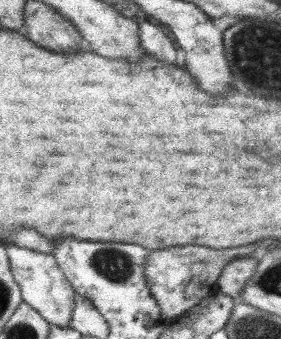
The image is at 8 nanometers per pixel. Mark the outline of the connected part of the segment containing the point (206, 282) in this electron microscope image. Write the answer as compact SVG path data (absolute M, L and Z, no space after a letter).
M251 243L242 247L214 249L206 246L175 246L163 250L150 251L146 260L146 283L149 292L161 308L168 321L174 321L185 312L197 307L205 297L216 290L217 279L227 266L238 256L251 257L258 244Z

